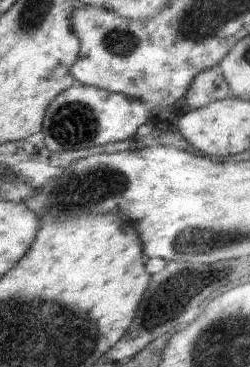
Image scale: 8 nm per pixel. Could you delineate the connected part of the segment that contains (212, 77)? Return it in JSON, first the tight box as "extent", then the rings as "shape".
{"extent":[185,68,232,109],"shape":[[[210,68],[202,70],[195,76],[185,98],[189,106],[200,109],[209,106],[213,101],[229,96],[232,96],[232,90],[229,88],[224,76],[219,74],[217,70]]]}

